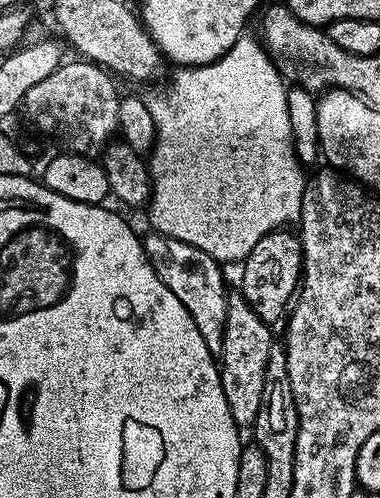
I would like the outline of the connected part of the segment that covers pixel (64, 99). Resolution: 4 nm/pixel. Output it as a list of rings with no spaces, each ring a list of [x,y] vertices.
[[[78,61],[79,63],[64,62],[45,81],[37,81],[33,89],[29,89],[25,100],[27,119],[43,135],[56,135],[64,143],[68,152],[76,155],[90,156],[91,150],[102,148],[118,132],[117,105],[121,94],[120,88],[115,88],[116,80],[104,71],[98,63]]]

